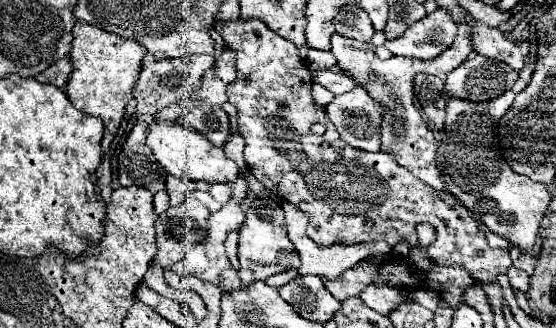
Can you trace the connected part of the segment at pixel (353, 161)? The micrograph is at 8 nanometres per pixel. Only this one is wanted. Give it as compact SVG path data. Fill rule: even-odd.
M236 19L236 21L216 21L214 29L220 33L224 43L236 55L236 81L226 89L228 101L238 111L238 127L246 139L244 159L252 175L278 197L294 203L302 213L308 215L308 237L318 245L332 243L370 243L374 239L386 239L390 245L396 245L400 239L408 239L410 245L416 245L416 225L426 221L436 229L436 241L428 247L428 257L436 265L464 265L472 277L480 283L494 283L498 275L506 273L512 265L510 249L492 249L484 235L476 227L472 213L460 205L450 193L436 191L430 185L418 181L410 171L402 169L392 157L384 151L360 151L346 145L338 135L334 123L326 115L326 107L314 103L312 97L312 71L306 61L300 57L298 47L278 33L270 31L260 19Z

